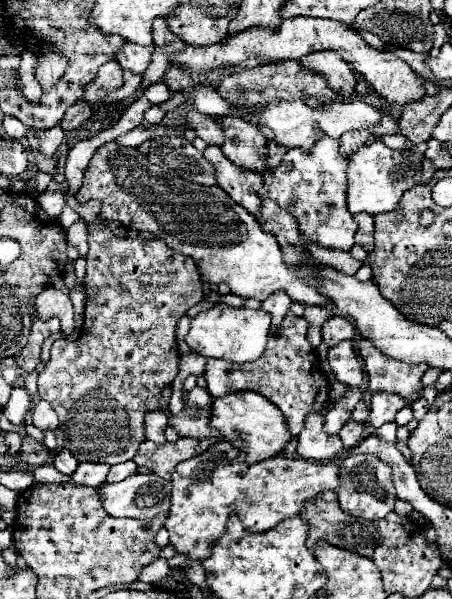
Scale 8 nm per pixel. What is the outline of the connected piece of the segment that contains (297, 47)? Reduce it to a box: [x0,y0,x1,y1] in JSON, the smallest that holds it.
[170,17,426,105]

